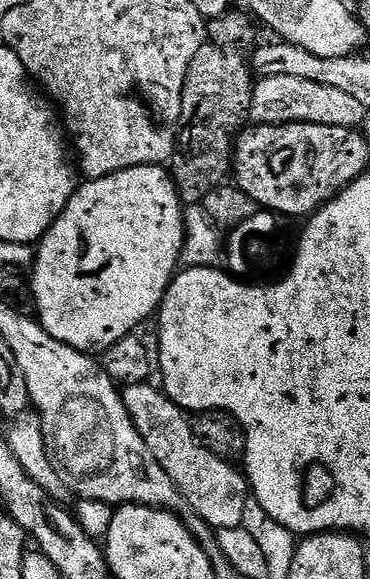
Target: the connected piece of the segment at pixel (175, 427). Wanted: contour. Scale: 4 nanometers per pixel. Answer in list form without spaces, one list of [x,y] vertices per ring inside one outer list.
[[[151,382],[130,383],[122,391],[124,404],[142,437],[142,441],[146,441],[146,445],[150,449],[150,453],[154,453],[158,465],[162,465],[162,469],[166,469],[170,481],[174,481],[174,485],[180,490],[188,506],[194,509],[194,513],[198,513],[198,517],[202,517],[202,521],[209,523],[217,532],[222,529],[243,527],[246,505],[250,498],[247,478],[233,464],[219,459],[214,453],[210,453],[210,449],[203,447],[194,437],[189,416],[177,407],[159,386],[152,386]]]

